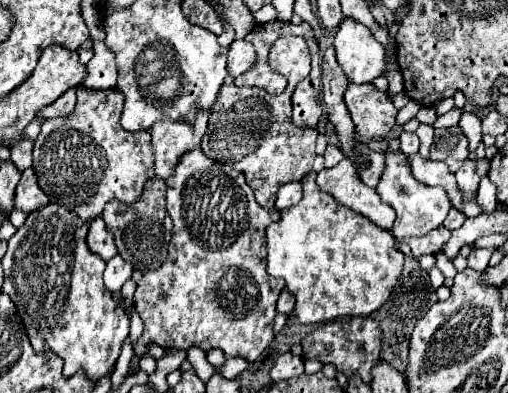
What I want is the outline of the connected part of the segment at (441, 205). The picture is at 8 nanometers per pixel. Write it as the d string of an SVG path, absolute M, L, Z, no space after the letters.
M387 151L385 161L387 161L387 167L385 167L385 173L383 173L383 177L381 177L379 185L377 185L377 193L397 213L395 225L393 225L395 237L399 241L405 241L405 239L411 239L411 237L423 237L431 229L439 227L443 223L443 219L447 217L449 209L451 209L451 201L447 199L445 189L429 187L429 185L423 185L423 183L415 181L411 171L409 171L407 157L403 153Z

